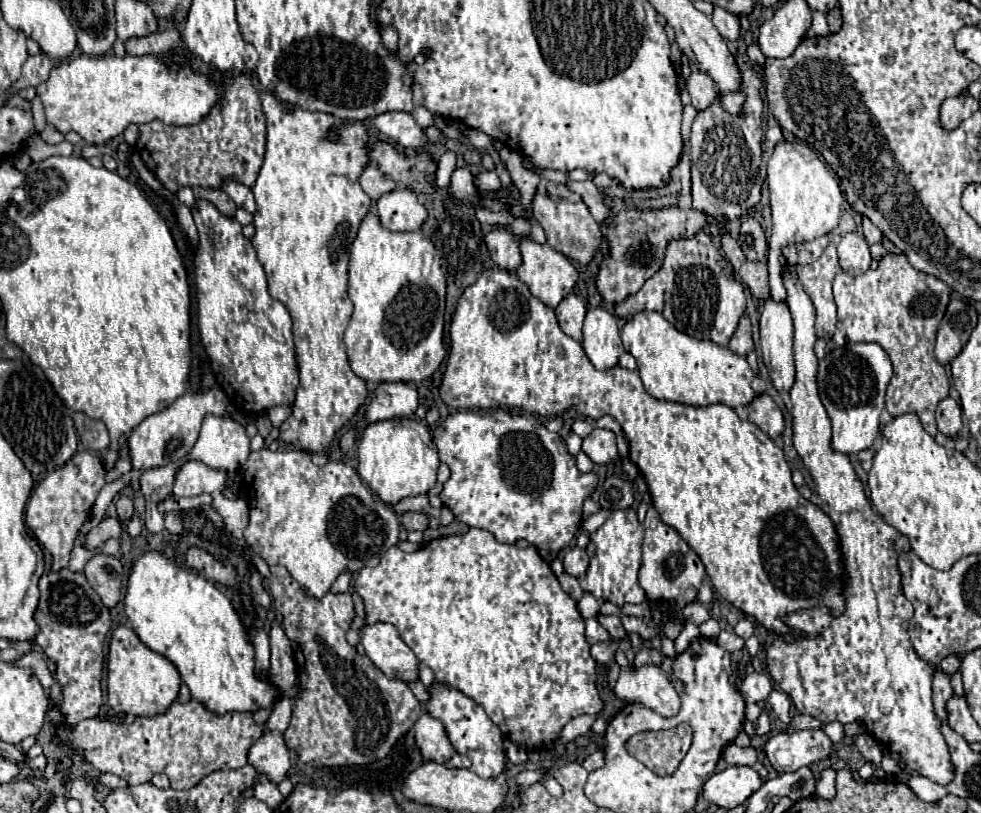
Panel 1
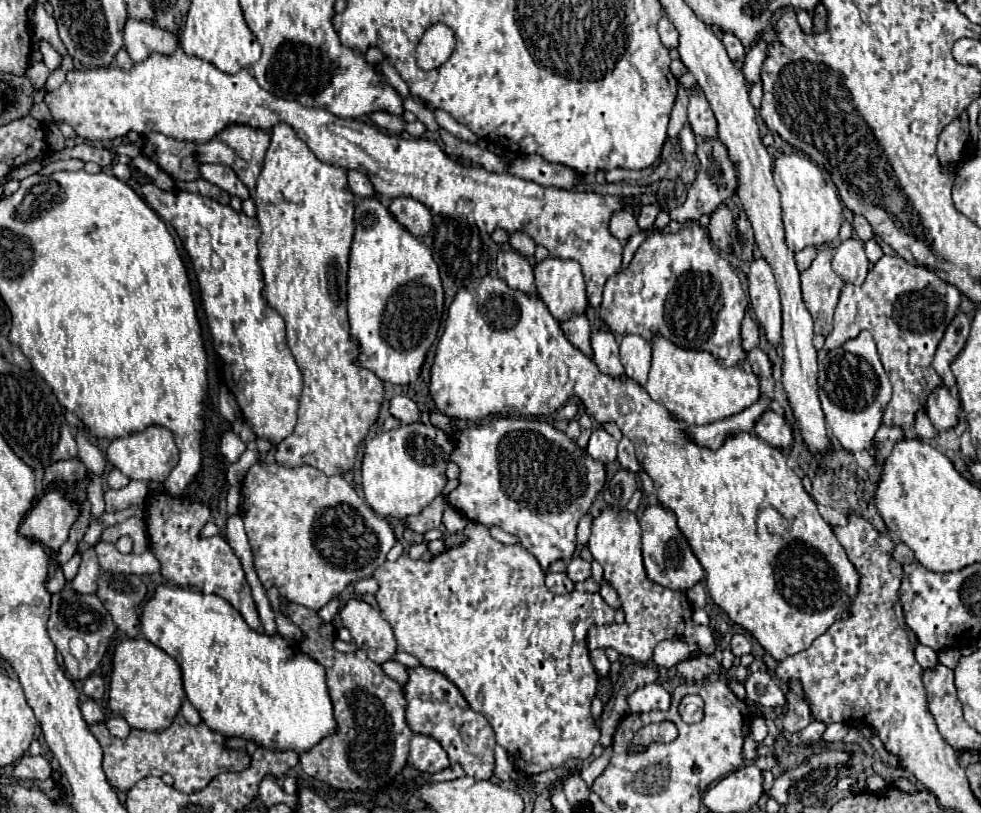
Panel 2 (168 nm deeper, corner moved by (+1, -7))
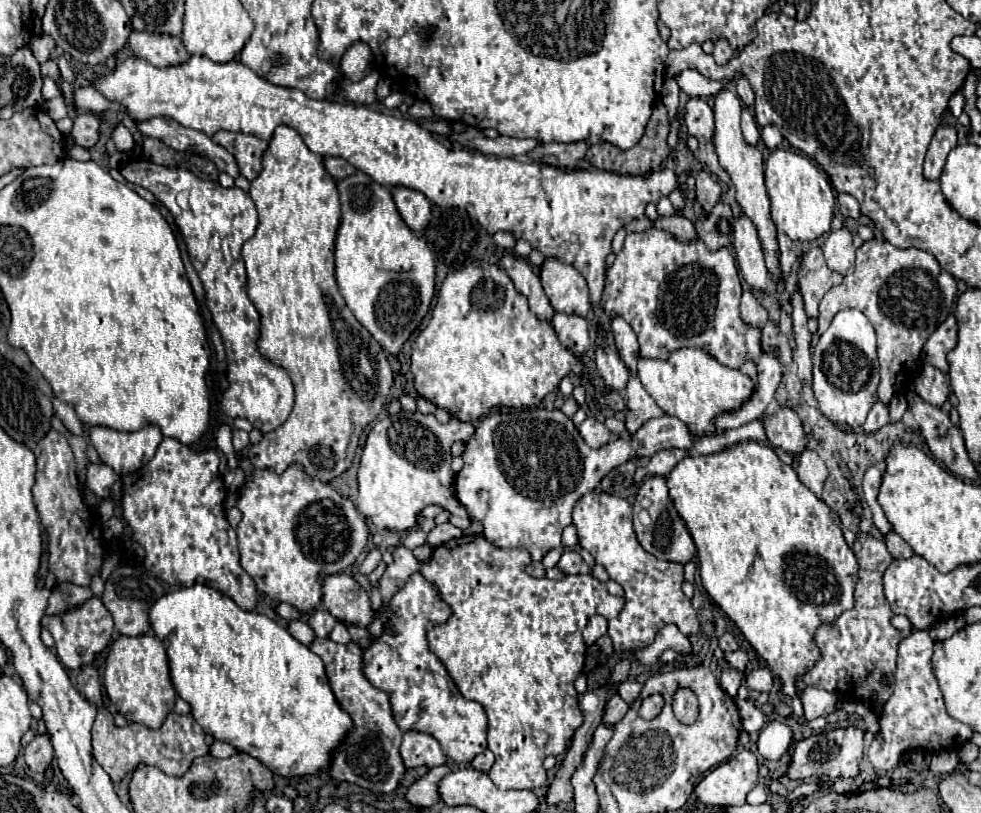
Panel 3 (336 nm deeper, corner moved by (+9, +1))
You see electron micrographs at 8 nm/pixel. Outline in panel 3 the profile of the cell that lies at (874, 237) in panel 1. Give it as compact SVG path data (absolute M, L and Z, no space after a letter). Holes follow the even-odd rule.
M840 193L838 195L838 207L840 207L840 213L844 217L852 217L852 219L858 219L860 217L858 201L852 195L848 195L848 193Z

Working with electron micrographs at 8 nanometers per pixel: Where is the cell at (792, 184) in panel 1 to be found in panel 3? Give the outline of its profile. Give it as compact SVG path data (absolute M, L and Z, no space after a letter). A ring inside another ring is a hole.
M776 149L764 163L764 179L772 205L770 215L778 233L788 235L792 241L814 241L830 231L836 197L828 175L822 173L808 157L786 149Z

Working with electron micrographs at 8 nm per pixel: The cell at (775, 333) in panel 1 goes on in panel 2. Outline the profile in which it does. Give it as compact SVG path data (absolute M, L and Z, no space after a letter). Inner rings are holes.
M754 259L750 263L748 275L748 291L750 303L756 313L756 319L772 347L780 347L782 343L782 303L780 293L774 283L774 275L770 265L764 259Z

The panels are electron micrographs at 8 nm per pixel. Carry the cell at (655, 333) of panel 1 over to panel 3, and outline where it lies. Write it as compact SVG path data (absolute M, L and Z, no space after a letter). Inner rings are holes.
M686 347L678 349L670 355L668 361L646 359L638 361L638 379L650 397L672 417L678 417L694 435L716 435L714 419L726 411L736 411L750 399L754 393L754 381L740 373L738 369L730 369L720 365L712 355L704 349Z

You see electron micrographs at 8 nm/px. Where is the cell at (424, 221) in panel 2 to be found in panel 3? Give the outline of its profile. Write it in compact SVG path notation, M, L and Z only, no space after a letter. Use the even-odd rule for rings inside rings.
M394 187L392 195L394 195L396 207L398 207L402 219L406 221L406 225L414 233L420 233L432 217L430 201L426 199L426 195L422 195L420 191L408 189L408 187Z

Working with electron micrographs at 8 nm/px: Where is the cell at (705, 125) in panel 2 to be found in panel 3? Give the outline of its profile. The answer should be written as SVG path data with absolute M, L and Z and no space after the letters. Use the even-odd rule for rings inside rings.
M694 97L686 103L686 127L688 127L688 135L698 137L700 144L710 142L714 135L714 111L712 107L700 99Z

